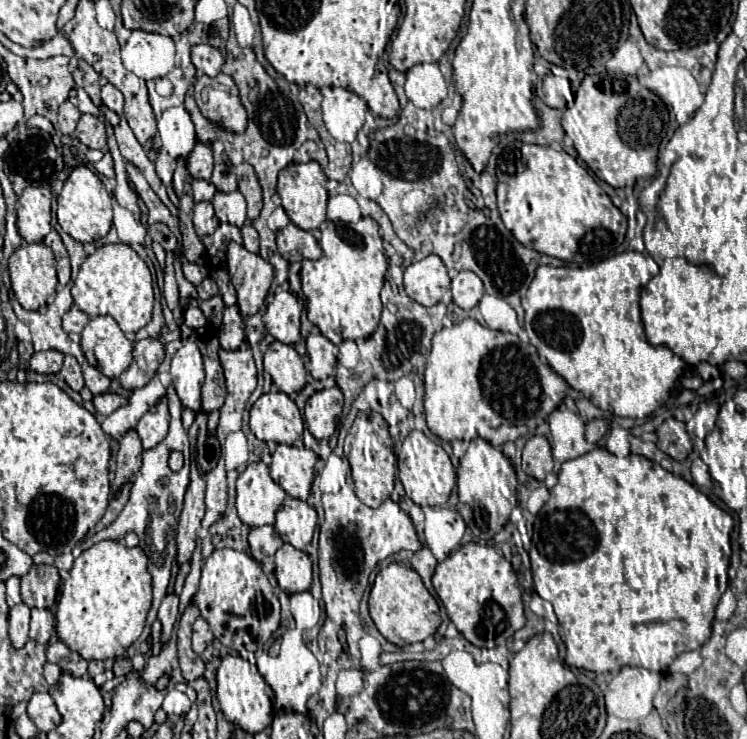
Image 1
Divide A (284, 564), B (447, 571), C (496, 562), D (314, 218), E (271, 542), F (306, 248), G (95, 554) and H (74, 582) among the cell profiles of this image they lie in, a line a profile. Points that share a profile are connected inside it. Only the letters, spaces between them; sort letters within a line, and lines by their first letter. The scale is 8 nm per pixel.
A
B C
D
E
F
G H

